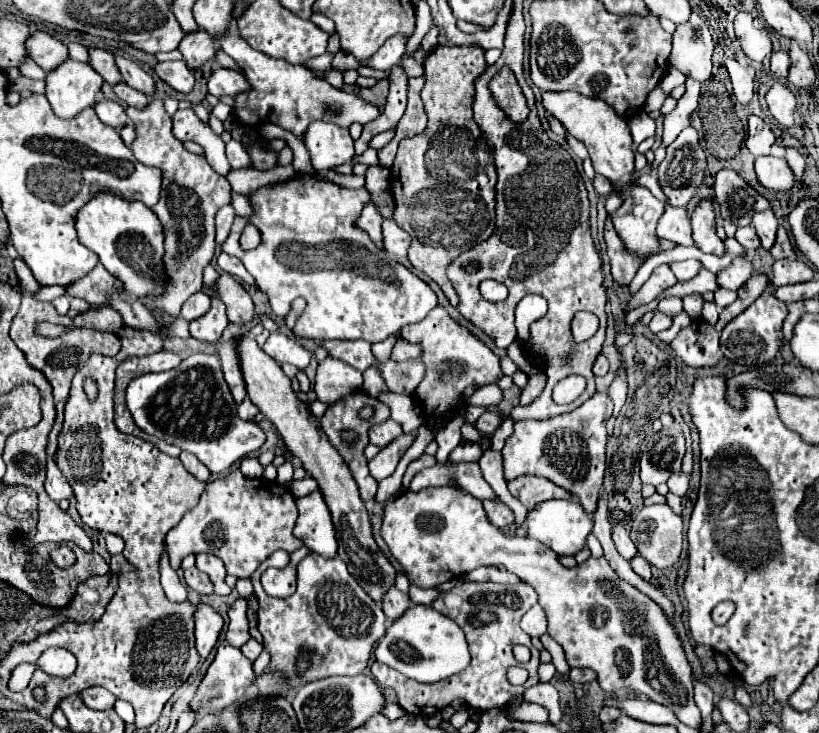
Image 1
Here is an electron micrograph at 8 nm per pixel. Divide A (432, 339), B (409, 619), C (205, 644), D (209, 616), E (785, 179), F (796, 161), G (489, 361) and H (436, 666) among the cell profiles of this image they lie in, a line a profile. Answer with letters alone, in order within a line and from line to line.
A G
B H
C D
E
F

